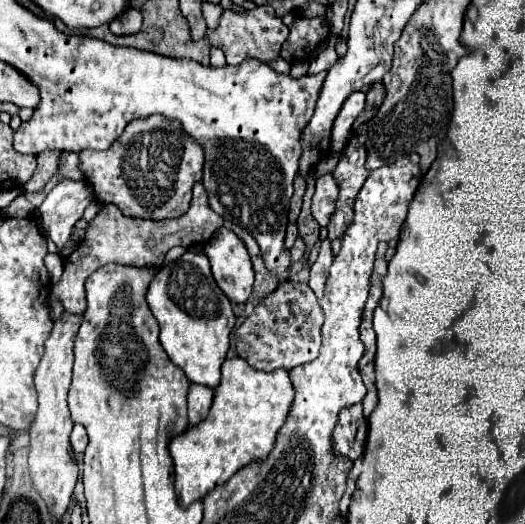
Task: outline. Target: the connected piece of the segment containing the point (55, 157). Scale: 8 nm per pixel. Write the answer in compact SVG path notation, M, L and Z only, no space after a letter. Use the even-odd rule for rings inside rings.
M41 152L41 154L37 154L37 170L35 170L35 176L31 176L31 180L25 184L25 190L27 192L43 190L45 184L57 174L59 160L61 160L61 152Z

